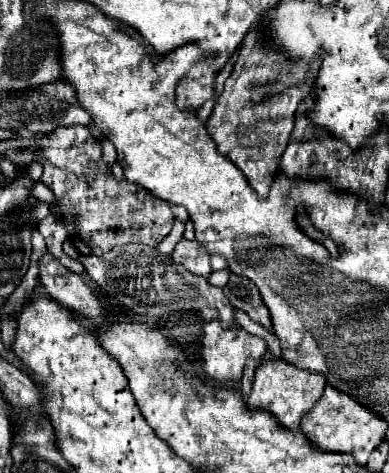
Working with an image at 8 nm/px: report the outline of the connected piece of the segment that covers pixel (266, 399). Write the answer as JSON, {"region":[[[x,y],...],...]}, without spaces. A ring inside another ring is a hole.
{"region":[[[270,358],[266,362],[260,362],[260,366],[256,368],[252,392],[248,396],[248,406],[264,408],[264,410],[272,412],[284,428],[298,430],[302,414],[306,410],[310,410],[314,406],[314,402],[322,396],[324,386],[326,386],[324,374],[300,370],[292,362],[286,362],[284,358]]]}

